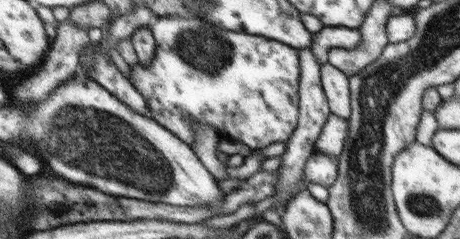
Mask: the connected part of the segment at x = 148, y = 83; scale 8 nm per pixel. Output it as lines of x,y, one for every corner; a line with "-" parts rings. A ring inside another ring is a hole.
156,17
149,28
156,40
155,58
149,66
138,63
131,67
130,81
146,101
152,120
192,149
195,130
191,121
213,127
220,140
238,140
251,150
263,149
273,142
286,142
293,135
298,122
300,97
301,69
297,49
267,37
229,32
201,18

